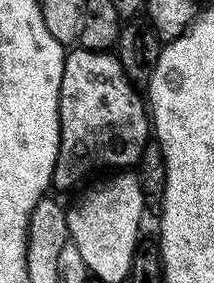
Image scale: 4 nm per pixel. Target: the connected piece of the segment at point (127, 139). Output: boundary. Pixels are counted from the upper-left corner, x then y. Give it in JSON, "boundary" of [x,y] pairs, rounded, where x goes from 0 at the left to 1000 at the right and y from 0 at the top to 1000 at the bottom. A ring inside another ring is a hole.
{"boundary":[[[332,170],[308,180],[294,208],[294,251],[285,254],[285,311],[276,314],[276,548],[257,569],[257,604],[238,625],[252,668],[313,671],[346,643],[369,643],[383,629],[416,625],[439,601],[481,601],[495,587],[537,587],[519,594],[626,590],[696,516],[696,491],[710,473],[715,435],[696,413],[692,364],[678,357],[673,336],[584,269],[551,201],[533,187],[477,177],[393,177],[383,170]]]}

